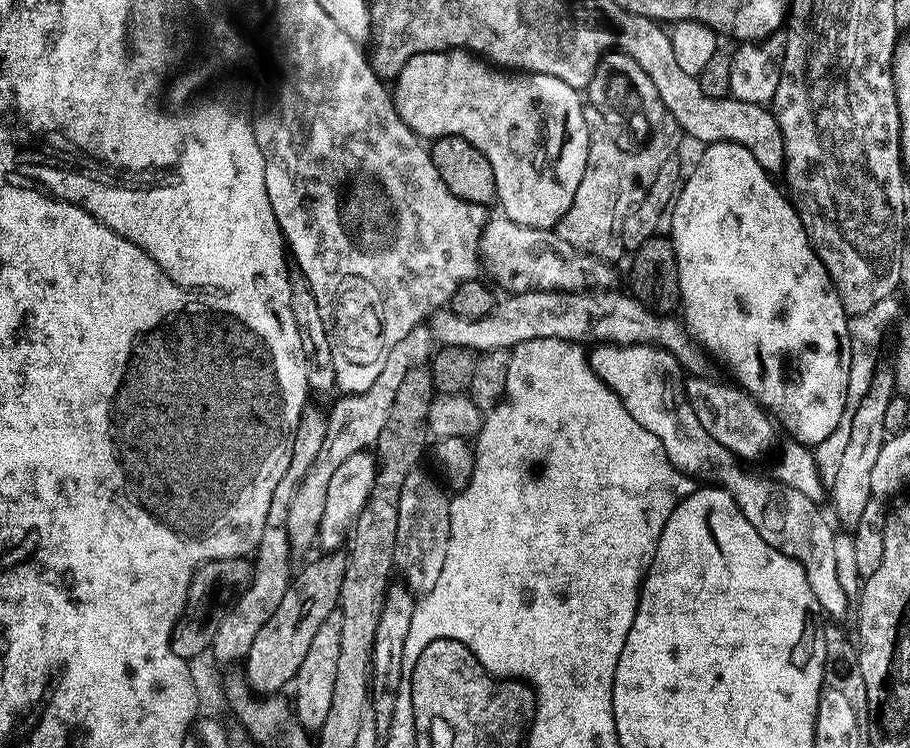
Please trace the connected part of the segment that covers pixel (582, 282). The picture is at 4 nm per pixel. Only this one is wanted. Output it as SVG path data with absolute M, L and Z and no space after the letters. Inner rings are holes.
M502 214L489 219L480 235L480 254L489 272L509 293L517 292L582 292L608 290L613 287L616 272L607 260L588 256L570 246L551 228L522 226Z

